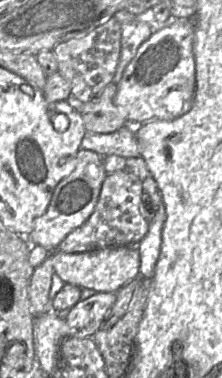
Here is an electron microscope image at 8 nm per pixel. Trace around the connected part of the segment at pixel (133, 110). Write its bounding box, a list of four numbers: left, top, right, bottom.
[114,18,196,124]

